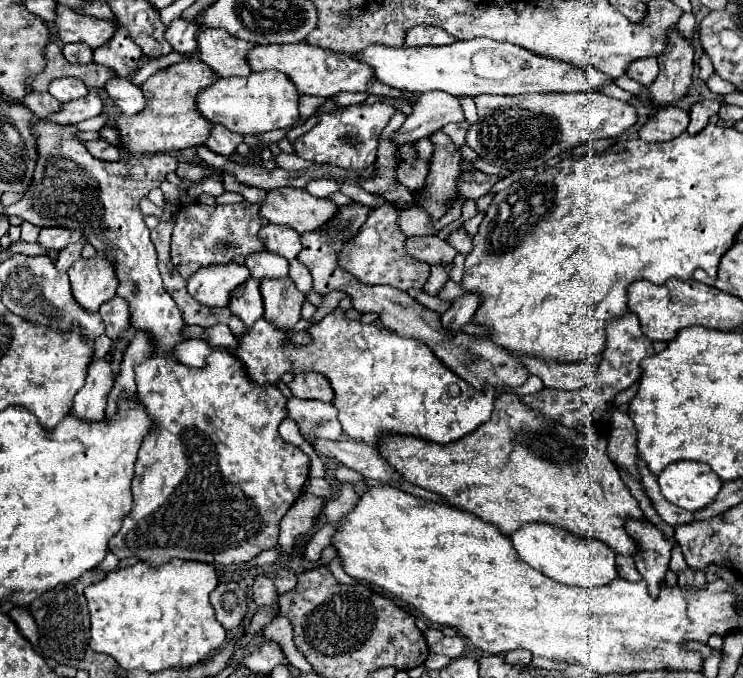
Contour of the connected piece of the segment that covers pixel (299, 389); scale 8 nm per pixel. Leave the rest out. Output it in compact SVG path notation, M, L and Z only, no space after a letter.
M300 373L292 379L288 385L292 395L298 399L318 399L318 401L332 401L332 387L328 381L322 379L322 375L316 373Z

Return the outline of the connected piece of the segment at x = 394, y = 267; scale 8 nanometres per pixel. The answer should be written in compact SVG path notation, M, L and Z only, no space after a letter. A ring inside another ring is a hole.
M382 205L378 209L372 209L364 227L356 235L356 239L348 241L344 245L344 251L340 251L340 265L356 275L362 283L368 285L390 285L402 291L408 289L422 289L430 275L430 265L414 259L406 251L406 235L402 233L398 225L398 207L396 205Z

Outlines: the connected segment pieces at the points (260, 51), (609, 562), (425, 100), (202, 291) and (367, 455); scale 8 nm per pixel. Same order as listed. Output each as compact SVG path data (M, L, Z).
M308 43L298 45L264 45L264 47L252 47L248 51L248 65L252 71L266 71L276 69L282 71L292 83L296 85L300 95L316 95L316 97L330 97L340 91L366 91L366 83L372 79L372 71L368 65L356 61L354 57L346 53L334 53L322 47L312 47Z
M528 523L526 527L514 531L510 535L510 541L524 563L564 585L600 587L610 583L618 575L614 561L616 553L610 547L604 547L604 543L596 539L592 541L588 537L576 537L570 531L550 523Z
M440 91L424 93L414 103L412 113L406 117L402 127L394 133L392 143L396 149L404 143L416 143L418 139L432 135L432 131L438 131L452 121L464 121L460 99Z
M238 263L204 267L196 271L192 277L188 277L186 289L194 299L208 307L226 307L232 287L238 287L248 277L250 271L246 269L246 265Z
M314 439L308 441L316 453L324 457L334 457L346 467L362 473L366 479L380 479L380 481L402 481L392 467L380 457L376 447L368 447L364 441L328 441L328 439Z

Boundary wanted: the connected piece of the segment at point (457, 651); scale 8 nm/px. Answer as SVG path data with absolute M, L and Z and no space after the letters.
M454 635L454 637L442 637L436 645L430 647L430 651L432 653L438 653L438 655L446 655L446 657L456 659L456 657L462 655L464 647L466 647L464 645L464 639L458 637L458 635Z

